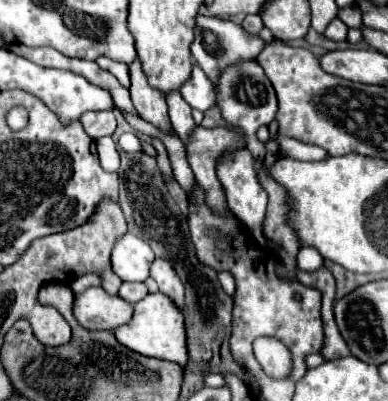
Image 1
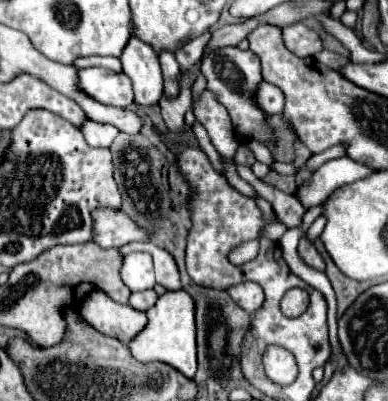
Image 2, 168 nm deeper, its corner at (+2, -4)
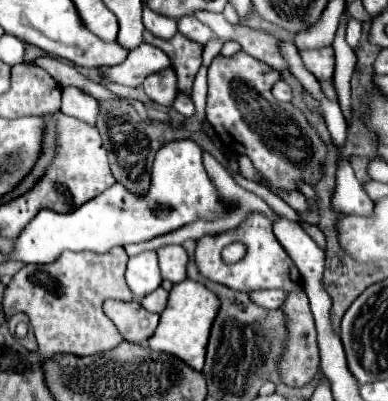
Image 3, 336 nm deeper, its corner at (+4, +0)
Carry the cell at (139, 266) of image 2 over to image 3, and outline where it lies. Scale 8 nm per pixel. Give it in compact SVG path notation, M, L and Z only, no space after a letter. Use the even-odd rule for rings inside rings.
M141 252L137 256L131 256L127 262L125 272L127 284L135 298L139 300L147 292L153 292L161 284L161 274L157 266L157 254L155 252Z

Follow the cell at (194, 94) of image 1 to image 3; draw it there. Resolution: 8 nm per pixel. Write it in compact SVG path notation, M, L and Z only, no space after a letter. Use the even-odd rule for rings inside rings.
M193 16L179 20L177 26L179 26L179 32L181 32L185 38L189 38L189 40L193 40L193 42L199 42L199 44L209 42L209 40L215 36L209 26L205 26L203 22L199 22L199 20L193 18Z

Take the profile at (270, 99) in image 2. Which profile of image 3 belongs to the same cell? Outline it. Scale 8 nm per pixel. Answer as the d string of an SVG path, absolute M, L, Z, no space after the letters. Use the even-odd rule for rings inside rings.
M277 80L273 84L273 96L279 100L279 102L289 102L291 100L291 88L285 84L285 80Z

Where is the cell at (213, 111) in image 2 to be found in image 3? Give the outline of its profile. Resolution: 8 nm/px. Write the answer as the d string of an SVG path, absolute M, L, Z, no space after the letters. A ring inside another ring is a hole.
M145 32L145 42L153 42L159 46L173 62L179 76L179 90L191 98L195 74L201 66L201 44L191 44L191 40L183 40L179 32L171 40L157 40L149 32Z

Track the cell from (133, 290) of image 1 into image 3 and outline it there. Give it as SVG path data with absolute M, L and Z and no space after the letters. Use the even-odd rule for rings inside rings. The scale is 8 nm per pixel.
M157 288L155 292L141 298L141 306L149 312L161 312L165 308L165 304L167 304L167 290L163 290L163 288Z

